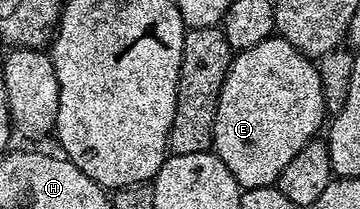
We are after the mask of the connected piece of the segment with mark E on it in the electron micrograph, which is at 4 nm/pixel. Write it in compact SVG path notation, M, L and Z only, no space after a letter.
M278 34L258 46L237 51L218 98L212 148L234 174L241 189L275 185L290 158L298 154L325 123L320 75L315 63Z

